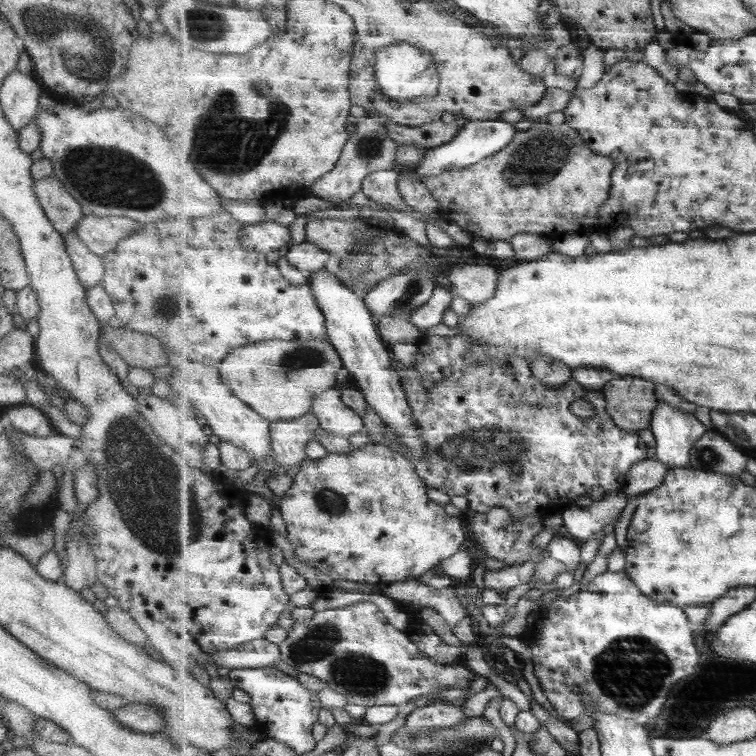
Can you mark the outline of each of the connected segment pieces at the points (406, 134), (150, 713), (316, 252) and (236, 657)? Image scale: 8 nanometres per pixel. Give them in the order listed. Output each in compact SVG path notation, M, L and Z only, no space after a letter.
M385 120L388 134L399 144L415 144L420 148L434 149L455 140L460 134L461 126L458 120L453 123L439 121L424 126L404 126L392 120Z
M129 704L112 711L112 718L116 718L125 728L137 733L155 733L165 728L162 714L154 706L146 704Z
M306 241L292 246L287 257L290 264L309 276L325 270L332 255L321 246Z
M267 638L244 644L242 648L236 648L230 652L214 654L214 662L217 667L224 666L232 670L276 666L276 663L281 659L281 646L267 640Z

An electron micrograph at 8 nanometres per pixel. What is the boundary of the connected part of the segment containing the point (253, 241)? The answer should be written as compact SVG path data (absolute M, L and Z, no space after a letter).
M269 222L258 225L248 225L244 228L243 243L248 250L270 254L284 246L290 247L293 237L292 230L286 224Z

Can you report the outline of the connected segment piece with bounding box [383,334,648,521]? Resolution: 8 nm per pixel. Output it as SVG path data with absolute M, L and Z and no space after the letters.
M465 334L454 335L451 337L444 337L439 335L430 335L426 339L422 339L420 342L420 354L418 355L417 366L408 366L406 362L401 360L396 361L396 368L398 368L401 381L403 382L404 388L407 390L409 401L411 402L412 408L414 409L416 420L420 425L420 436L429 444L429 456L425 460L421 458L415 458L411 454L411 450L407 446L403 446L403 442L399 442L400 436L396 435L396 431L390 428L384 422L384 439L391 440L390 448L404 453L407 457L417 464L420 476L428 483L429 488L437 488L442 490L446 494L452 496L466 496L469 499L469 507L476 512L484 513L490 512L493 508L502 507L510 509L514 518L525 518L529 514L540 514L544 521L549 516L556 514L557 512L565 512L566 506L573 503L573 500L578 500L582 496L588 496L592 492L592 488L596 486L602 486L605 489L606 494L614 492L615 490L626 490L628 486L628 479L631 470L643 460L648 459L648 452L643 445L643 440L639 433L636 431L623 430L623 427L618 426L615 418L608 412L607 398L604 392L598 393L598 396L594 398L594 404L598 408L598 418L596 420L582 420L578 418L570 406L576 402L576 390L586 390L586 386L582 386L577 380L571 380L566 386L550 387L541 378L538 378L533 373L530 360L522 358L518 354L512 356L497 356L497 358L491 358L491 355L485 356L482 360L477 360L475 354L478 351L476 347L480 349L486 349L486 346L482 347L479 342L471 340L465 336Z

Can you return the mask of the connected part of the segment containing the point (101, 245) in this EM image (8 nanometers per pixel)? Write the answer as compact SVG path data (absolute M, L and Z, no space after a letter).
M84 216L77 225L77 237L90 252L103 257L119 240L138 232L142 224L125 217Z

